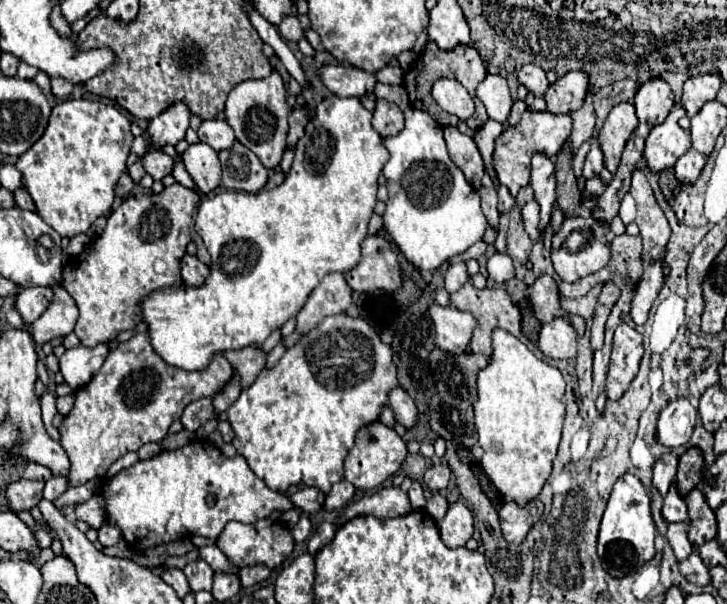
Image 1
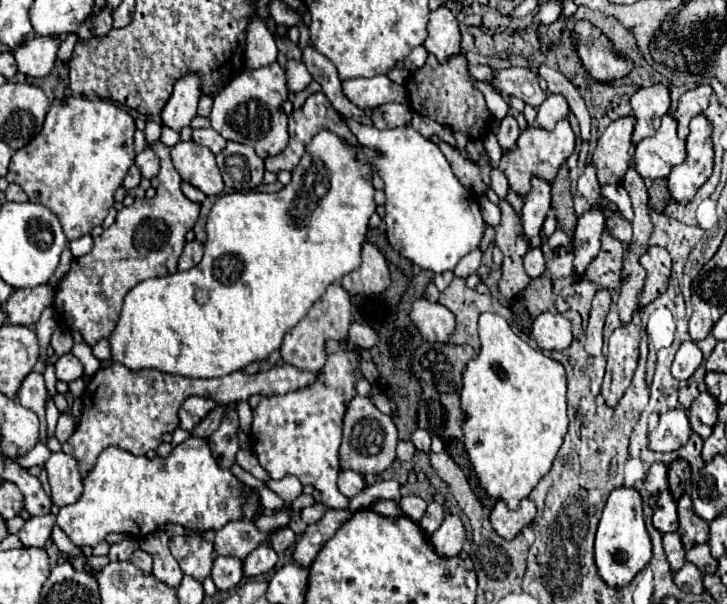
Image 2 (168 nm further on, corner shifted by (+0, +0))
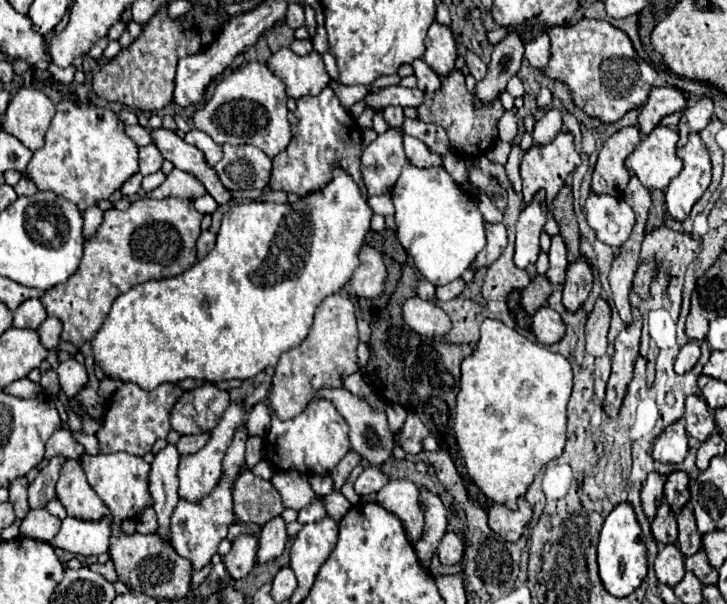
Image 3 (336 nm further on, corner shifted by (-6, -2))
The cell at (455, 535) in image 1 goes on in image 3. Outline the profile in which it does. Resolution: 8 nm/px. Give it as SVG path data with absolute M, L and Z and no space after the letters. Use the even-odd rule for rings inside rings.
M448 531L438 547L438 557L442 561L442 565L456 565L462 561L464 557L464 541L454 533Z

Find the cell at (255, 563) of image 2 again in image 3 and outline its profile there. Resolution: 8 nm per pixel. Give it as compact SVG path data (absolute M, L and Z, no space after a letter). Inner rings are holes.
M274 517L270 519L260 533L260 541L258 541L258 563L264 565L268 561L274 561L276 557L282 555L284 547L286 547L288 535L286 535L286 523L282 521L282 517Z

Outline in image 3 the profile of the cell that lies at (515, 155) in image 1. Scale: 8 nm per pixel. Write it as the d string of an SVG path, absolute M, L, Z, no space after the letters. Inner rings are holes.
M558 133L556 139L548 145L532 145L524 153L522 165L520 165L520 175L522 175L522 183L524 183L524 189L522 189L524 201L530 203L538 189L546 189L546 201L550 203L556 197L556 193L562 189L568 173L572 173L578 165L580 165L580 155L574 149L572 133Z

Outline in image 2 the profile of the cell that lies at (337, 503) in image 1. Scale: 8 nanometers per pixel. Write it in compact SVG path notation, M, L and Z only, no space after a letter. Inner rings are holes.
M342 471L338 475L338 489L346 495L346 497L354 497L362 491L362 475L356 473L356 471Z

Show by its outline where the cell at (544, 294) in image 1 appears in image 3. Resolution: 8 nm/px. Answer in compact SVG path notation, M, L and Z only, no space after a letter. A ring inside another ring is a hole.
M536 275L530 285L522 291L522 307L526 309L526 313L534 315L542 305L546 305L552 291L552 283L548 283L544 275Z

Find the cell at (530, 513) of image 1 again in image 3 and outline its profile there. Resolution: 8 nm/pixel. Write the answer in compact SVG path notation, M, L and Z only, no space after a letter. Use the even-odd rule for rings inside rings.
M520 497L518 509L512 511L504 505L494 505L488 511L488 523L494 533L498 533L506 541L518 541L524 527L532 521L532 505Z

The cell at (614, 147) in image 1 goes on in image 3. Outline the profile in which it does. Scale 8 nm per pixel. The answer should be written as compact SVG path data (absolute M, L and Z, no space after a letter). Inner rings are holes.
M624 127L614 133L600 149L598 163L592 173L592 191L598 195L620 197L630 181L630 171L626 169L626 157L640 143L640 131L636 127Z

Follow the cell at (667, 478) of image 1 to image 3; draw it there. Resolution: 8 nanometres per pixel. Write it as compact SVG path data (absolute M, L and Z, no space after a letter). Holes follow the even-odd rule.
M650 473L644 487L642 487L642 507L644 507L644 513L648 515L648 519L652 521L654 515L656 515L656 509L658 505L662 503L664 499L664 483L666 483L666 477L660 475L660 473Z

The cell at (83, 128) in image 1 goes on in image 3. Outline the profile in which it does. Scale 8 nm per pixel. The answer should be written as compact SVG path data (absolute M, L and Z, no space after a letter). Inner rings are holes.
M60 101L56 105L46 143L34 151L24 171L38 191L52 191L76 203L82 213L108 199L134 173L138 173L138 145L124 133L122 119L112 109L74 101Z

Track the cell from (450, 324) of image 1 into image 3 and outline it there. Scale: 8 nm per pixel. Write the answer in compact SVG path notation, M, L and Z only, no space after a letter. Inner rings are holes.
M420 297L408 299L402 307L402 313L404 321L416 333L426 337L444 337L452 327L452 321L448 319L448 315L444 315L444 311L436 303L424 301Z

